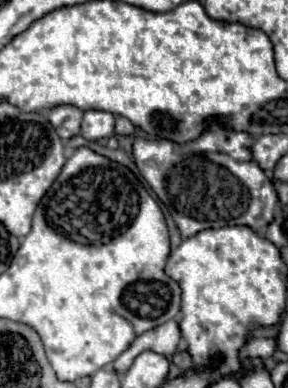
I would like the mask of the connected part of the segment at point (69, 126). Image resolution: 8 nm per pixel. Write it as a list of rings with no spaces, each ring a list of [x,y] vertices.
[[[60,105],[60,107],[50,109],[48,117],[50,117],[50,123],[54,125],[56,133],[62,139],[72,139],[72,137],[76,137],[80,133],[80,123],[82,123],[84,113],[78,107]]]

